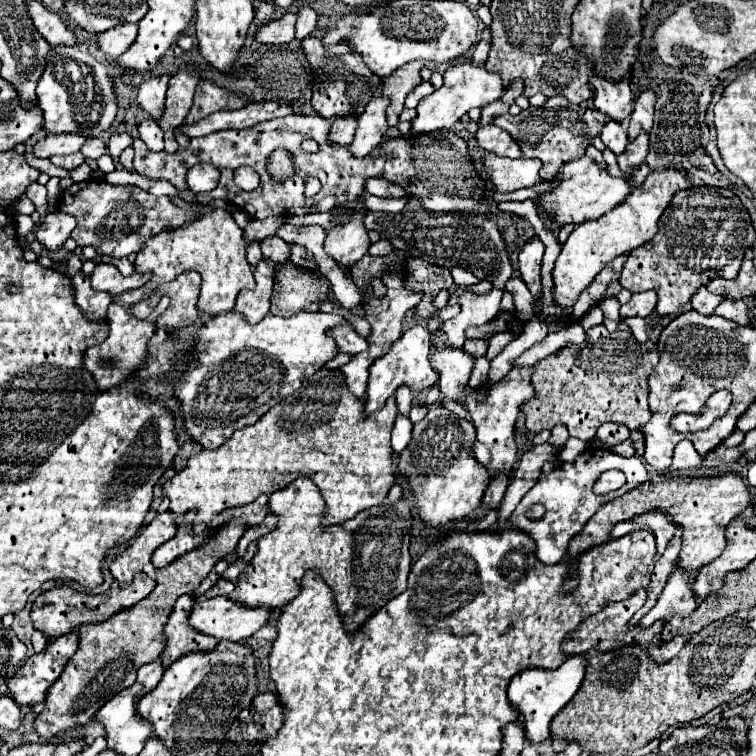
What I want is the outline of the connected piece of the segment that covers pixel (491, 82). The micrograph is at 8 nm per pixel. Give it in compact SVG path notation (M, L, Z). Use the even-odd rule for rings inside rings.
M462 59L444 73L444 85L418 103L416 107L418 115L412 121L412 129L408 135L418 137L418 135L432 133L432 131L450 131L454 123L460 121L472 107L484 107L488 103L498 101L502 91L504 87L502 87L502 79L498 73L490 73L484 67L474 67L472 61Z

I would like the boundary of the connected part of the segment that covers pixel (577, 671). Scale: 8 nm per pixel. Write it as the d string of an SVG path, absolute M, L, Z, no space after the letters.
M574 655L574 657L568 657L556 671L526 669L524 673L518 673L512 679L512 683L508 685L508 701L510 705L514 705L520 719L524 719L524 731L532 743L542 743L550 739L550 721L578 691L584 679L584 669L586 669L584 657Z

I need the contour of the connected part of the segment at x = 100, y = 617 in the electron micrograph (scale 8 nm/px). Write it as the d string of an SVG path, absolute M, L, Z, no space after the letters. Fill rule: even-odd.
M136 573L134 581L126 589L118 587L118 591L108 591L98 597L88 597L86 593L78 593L70 587L54 587L36 597L30 617L38 631L42 631L48 639L56 639L56 637L72 633L76 627L80 627L84 623L102 623L102 621L110 619L114 613L128 609L128 607L136 605L138 601L142 601L144 597L148 597L154 587L156 587L156 581L150 579L146 573Z

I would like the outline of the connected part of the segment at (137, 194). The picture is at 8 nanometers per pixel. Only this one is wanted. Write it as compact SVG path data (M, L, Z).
M104 179L74 183L62 193L60 211L76 217L78 225L70 237L78 243L78 247L90 245L98 249L98 255L110 257L128 257L130 253L138 253L150 237L168 229L178 229L182 223L190 223L200 217L194 211L174 205L170 197L156 197L138 187L116 187Z

